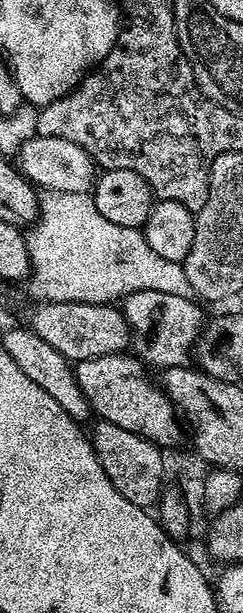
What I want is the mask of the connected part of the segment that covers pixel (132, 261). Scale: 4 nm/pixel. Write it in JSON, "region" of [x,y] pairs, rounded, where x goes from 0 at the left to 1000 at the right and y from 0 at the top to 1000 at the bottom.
{"region":[[[206,313],[173,318],[152,357],[115,374],[103,393],[128,439],[111,465],[119,463],[119,476],[152,493],[222,489],[465,496],[572,473],[671,473],[671,480],[741,483],[778,483],[786,476],[770,447],[745,431],[687,427],[687,421],[638,414],[638,408],[605,401],[605,388],[584,374],[473,369],[473,362],[440,362],[440,356],[407,349],[366,313]]]}

